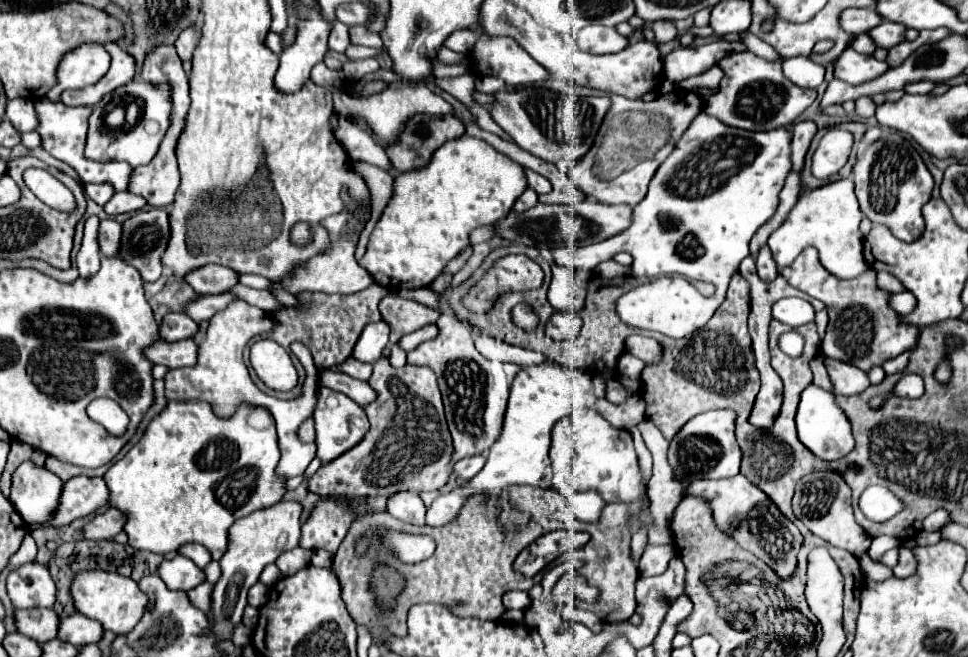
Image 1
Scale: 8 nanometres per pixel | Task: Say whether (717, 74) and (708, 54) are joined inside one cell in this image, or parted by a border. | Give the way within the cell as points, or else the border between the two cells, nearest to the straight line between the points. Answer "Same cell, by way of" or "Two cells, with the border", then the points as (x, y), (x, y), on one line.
Two cells, with the border (677, 84), (681, 83), (681, 81), (685, 79), (689, 79), (690, 77), (701, 75), (702, 73), (705, 73), (713, 66), (718, 64)

